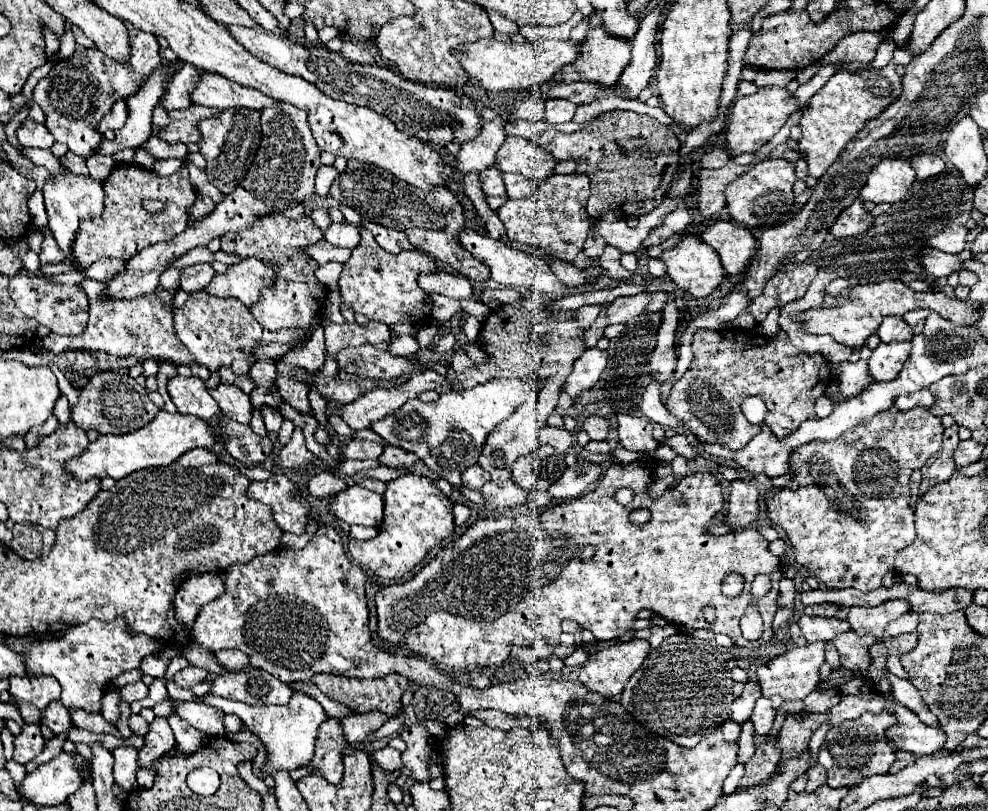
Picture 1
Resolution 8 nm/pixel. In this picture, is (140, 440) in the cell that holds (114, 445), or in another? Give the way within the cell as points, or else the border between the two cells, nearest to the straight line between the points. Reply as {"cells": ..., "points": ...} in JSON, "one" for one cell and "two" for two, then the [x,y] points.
{"cells":"one","points":[[127,446]]}

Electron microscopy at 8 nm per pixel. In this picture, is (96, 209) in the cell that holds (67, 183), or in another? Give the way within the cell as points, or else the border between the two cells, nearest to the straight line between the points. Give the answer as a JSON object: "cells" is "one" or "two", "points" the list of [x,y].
{"cells":"one","points":[[64,186],[91,190]]}

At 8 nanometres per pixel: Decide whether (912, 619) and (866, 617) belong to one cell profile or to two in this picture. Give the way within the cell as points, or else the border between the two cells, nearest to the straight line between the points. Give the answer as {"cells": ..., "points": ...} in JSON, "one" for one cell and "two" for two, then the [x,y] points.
{"cells":"two","points":[[878,639],[883,638],[886,626],[889,626],[894,620],[901,618],[904,614],[910,613],[911,611]]}

